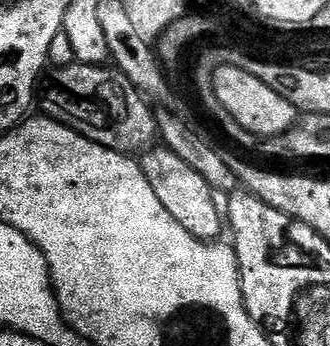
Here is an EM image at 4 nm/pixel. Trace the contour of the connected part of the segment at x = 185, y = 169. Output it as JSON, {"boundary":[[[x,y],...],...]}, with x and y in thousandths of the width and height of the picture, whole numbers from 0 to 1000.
{"boundary":[[[497,419],[467,422],[436,439],[421,468],[433,512],[445,512],[448,561],[470,578],[476,598],[506,604],[506,616],[518,616],[518,627],[530,627],[530,639],[542,639],[542,650],[555,650],[555,662],[579,673],[579,685],[624,697],[673,688],[676,598],[673,590],[670,598],[658,590],[661,555],[648,552],[639,535],[627,535],[627,520],[594,488],[579,488],[567,465],[545,460]]]}

